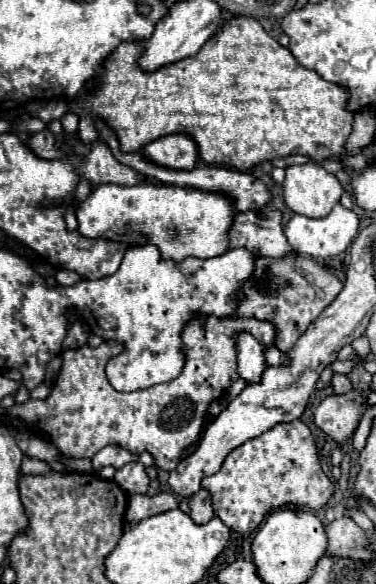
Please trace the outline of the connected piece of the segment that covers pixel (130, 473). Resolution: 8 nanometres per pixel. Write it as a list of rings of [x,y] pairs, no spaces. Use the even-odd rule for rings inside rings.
[[[129,462],[115,472],[113,478],[127,494],[145,494],[149,488],[149,476],[143,462]]]

